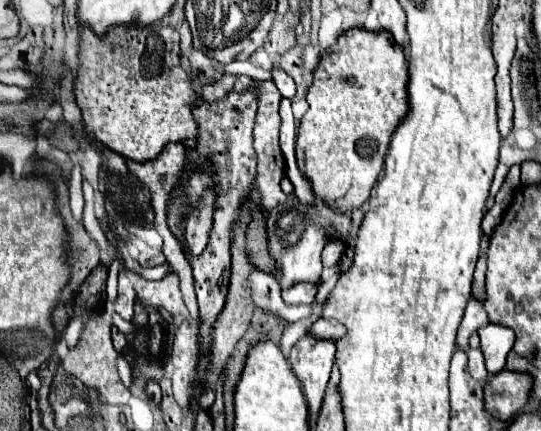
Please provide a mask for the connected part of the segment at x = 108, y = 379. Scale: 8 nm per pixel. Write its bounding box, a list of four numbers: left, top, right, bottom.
[63,270,135,404]

